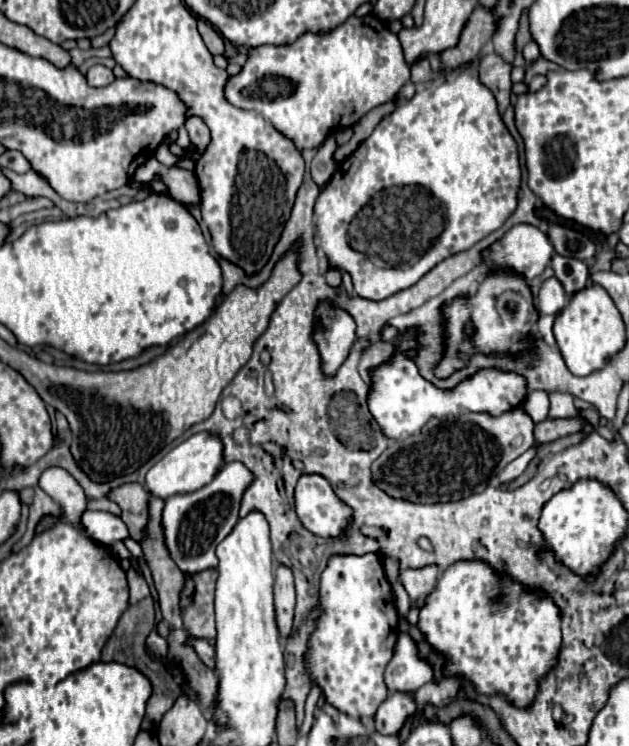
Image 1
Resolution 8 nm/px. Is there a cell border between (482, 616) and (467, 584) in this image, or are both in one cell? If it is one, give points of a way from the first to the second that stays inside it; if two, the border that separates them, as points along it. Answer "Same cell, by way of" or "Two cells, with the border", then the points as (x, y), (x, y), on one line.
Same cell, by way of (463, 607)

